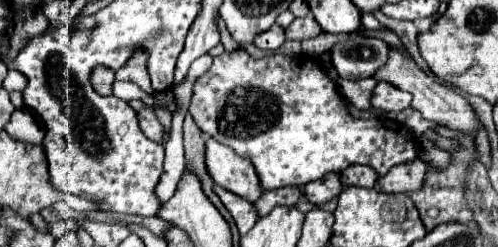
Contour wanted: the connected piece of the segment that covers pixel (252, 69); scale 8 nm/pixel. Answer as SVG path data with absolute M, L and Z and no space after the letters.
M244 49L230 53L224 51L222 55L214 57L212 67L196 79L188 111L202 133L208 133L218 143L228 145L238 155L252 161L264 191L286 185L302 187L310 181L322 179L326 173L340 173L350 165L370 165L378 175L384 175L394 165L414 161L418 157L414 149L416 141L412 141L412 135L405 125L386 127L380 119L352 119L342 97L338 95L336 85L308 55L286 57L274 53L270 57L254 59Z

